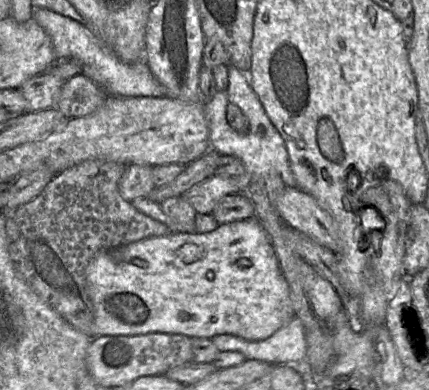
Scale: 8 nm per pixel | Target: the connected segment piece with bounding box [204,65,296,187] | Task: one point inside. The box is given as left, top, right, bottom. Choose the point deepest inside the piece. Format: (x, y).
(262, 150)

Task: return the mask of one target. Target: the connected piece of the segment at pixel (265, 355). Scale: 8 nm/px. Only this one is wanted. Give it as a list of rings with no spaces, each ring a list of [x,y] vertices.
[[[297,317],[263,340],[246,340],[231,334],[219,334],[210,340],[220,352],[237,351],[243,353],[246,360],[258,360],[272,365],[300,364],[307,353],[304,326]]]

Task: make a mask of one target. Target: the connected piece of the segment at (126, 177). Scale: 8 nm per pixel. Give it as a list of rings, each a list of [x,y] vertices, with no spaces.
[[[137,164],[126,166],[118,185],[120,195],[128,202],[148,197],[155,187],[152,166]]]

